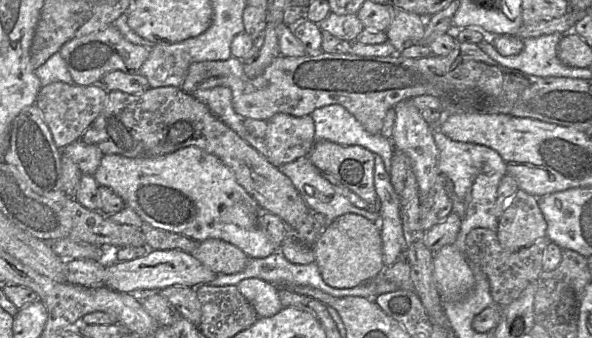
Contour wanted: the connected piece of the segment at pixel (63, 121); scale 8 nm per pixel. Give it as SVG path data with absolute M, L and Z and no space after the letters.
M60 81L50 83L40 89L35 104L41 111L44 122L59 149L81 138L104 108L107 92L101 85L80 86Z

